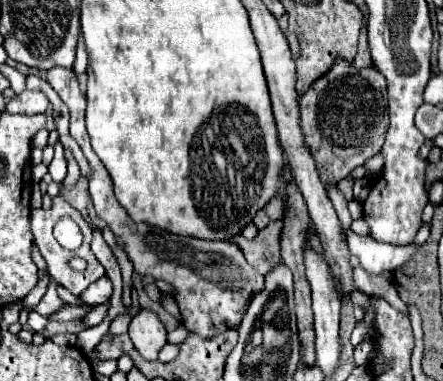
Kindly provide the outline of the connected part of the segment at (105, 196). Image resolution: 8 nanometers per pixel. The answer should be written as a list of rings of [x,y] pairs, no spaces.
[[[54,67],[52,71],[46,71],[48,83],[52,89],[62,97],[62,101],[70,107],[70,133],[82,147],[86,159],[92,165],[92,177],[90,177],[90,195],[94,201],[94,209],[100,219],[106,221],[110,231],[122,241],[124,251],[128,259],[134,265],[134,271],[140,275],[150,275],[154,279],[162,279],[174,287],[174,299],[182,313],[182,325],[198,333],[202,337],[214,337],[216,333],[222,333],[226,329],[236,329],[242,321],[244,307],[250,303],[250,297],[262,289],[262,277],[260,273],[248,265],[248,261],[242,257],[242,251],[230,243],[230,241],[206,241],[198,237],[186,237],[176,235],[166,229],[154,229],[148,223],[136,223],[130,219],[130,215],[124,211],[124,207],[118,203],[112,181],[96,157],[96,153],[90,147],[84,113],[86,113],[86,97],[78,89],[78,81],[72,69]]]

